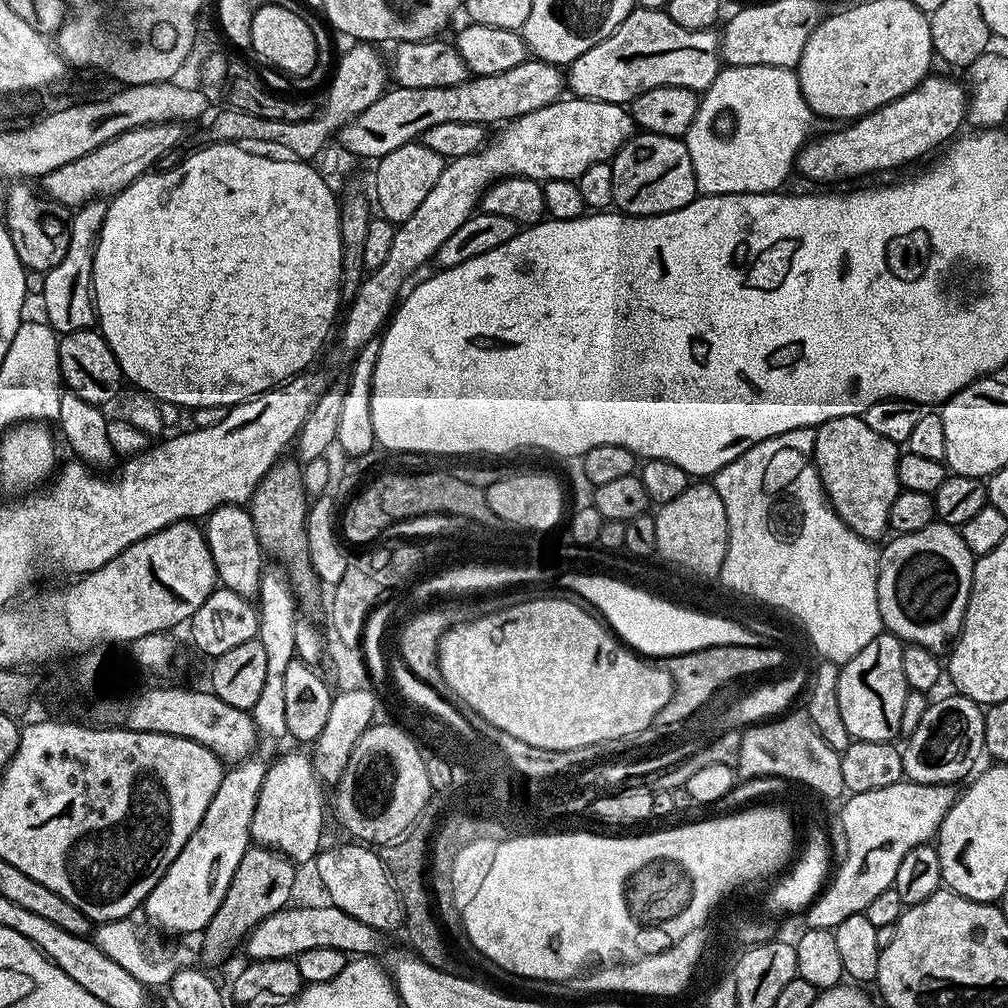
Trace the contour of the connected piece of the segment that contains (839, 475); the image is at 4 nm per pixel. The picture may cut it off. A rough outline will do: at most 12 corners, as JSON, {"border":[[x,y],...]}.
{"border":[[863,415],[816,428],[811,458],[838,518],[889,531],[901,449]]}

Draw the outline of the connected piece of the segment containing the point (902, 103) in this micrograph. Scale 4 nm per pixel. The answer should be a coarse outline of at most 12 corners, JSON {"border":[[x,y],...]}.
{"border":[[929,74],[809,139],[813,185],[892,172],[965,127],[965,85]]}

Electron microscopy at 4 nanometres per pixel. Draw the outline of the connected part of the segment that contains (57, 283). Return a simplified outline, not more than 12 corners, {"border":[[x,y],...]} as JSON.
{"border":[[109,201],[71,213],[70,246],[44,273],[57,333],[97,323],[92,263]]}

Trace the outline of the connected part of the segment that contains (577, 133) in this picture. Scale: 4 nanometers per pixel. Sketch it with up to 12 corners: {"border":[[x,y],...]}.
{"border":[[561,98],[448,160],[361,279],[340,348],[377,339],[400,287],[507,176],[575,180],[632,139],[625,105]]}

